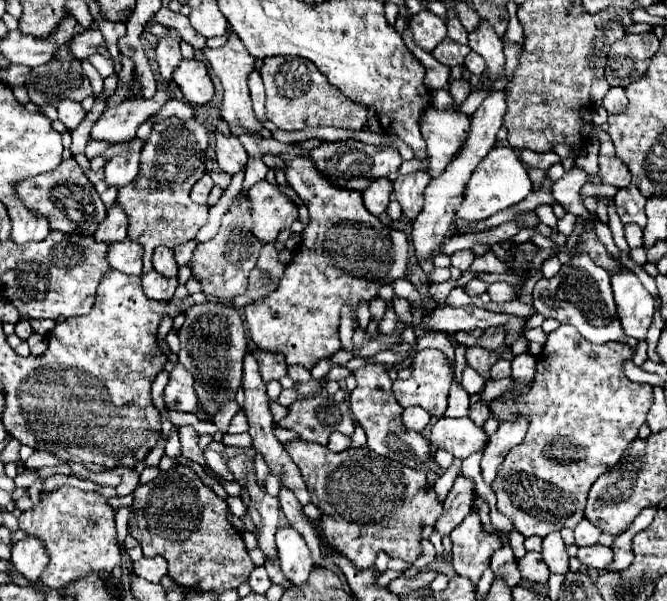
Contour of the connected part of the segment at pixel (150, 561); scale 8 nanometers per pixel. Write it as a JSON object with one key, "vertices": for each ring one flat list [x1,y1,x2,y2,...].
{"vertices":[[142,557,134,561,134,573,150,583,160,583,166,575,166,559,162,557]]}

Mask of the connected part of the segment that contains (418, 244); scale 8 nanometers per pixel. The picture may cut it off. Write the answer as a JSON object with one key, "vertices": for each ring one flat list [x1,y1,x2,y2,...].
{"vertices":[[492,89,488,93,488,97,484,99,484,103,478,107,478,111,470,117,470,135,468,135,462,151,454,157,454,161,448,165,448,169,438,179,432,179,430,185,426,187,424,209,414,219,414,225,412,225,412,243,416,249,416,257,430,259,434,249,440,249,444,237,450,231,450,225,456,221,454,211,460,207,460,203,464,199,464,189,466,189,466,183,468,183,474,167,488,155,488,151,496,143,496,133,502,127,504,113,506,113,506,91,504,89,502,91]]}

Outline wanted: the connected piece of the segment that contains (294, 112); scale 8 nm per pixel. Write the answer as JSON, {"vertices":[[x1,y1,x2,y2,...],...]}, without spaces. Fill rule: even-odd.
{"vertices":[[274,55,266,57,260,69,260,77,266,89,266,115,278,129,296,131,306,127,346,127,362,129,366,125,368,109,350,101,342,95,318,69,314,63,302,57]]}

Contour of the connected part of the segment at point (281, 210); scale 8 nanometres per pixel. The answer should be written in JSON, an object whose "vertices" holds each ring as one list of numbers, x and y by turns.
{"vertices":[[266,179,250,187,248,199,252,203,252,233,262,243,276,241,278,233,288,229,298,219,298,207,292,197]]}

